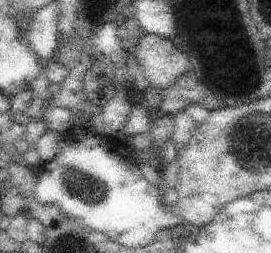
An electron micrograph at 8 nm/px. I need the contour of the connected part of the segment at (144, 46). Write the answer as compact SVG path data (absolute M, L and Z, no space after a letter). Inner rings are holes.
M152 32L140 38L134 54L147 80L158 89L169 88L192 69L190 59L172 41Z

